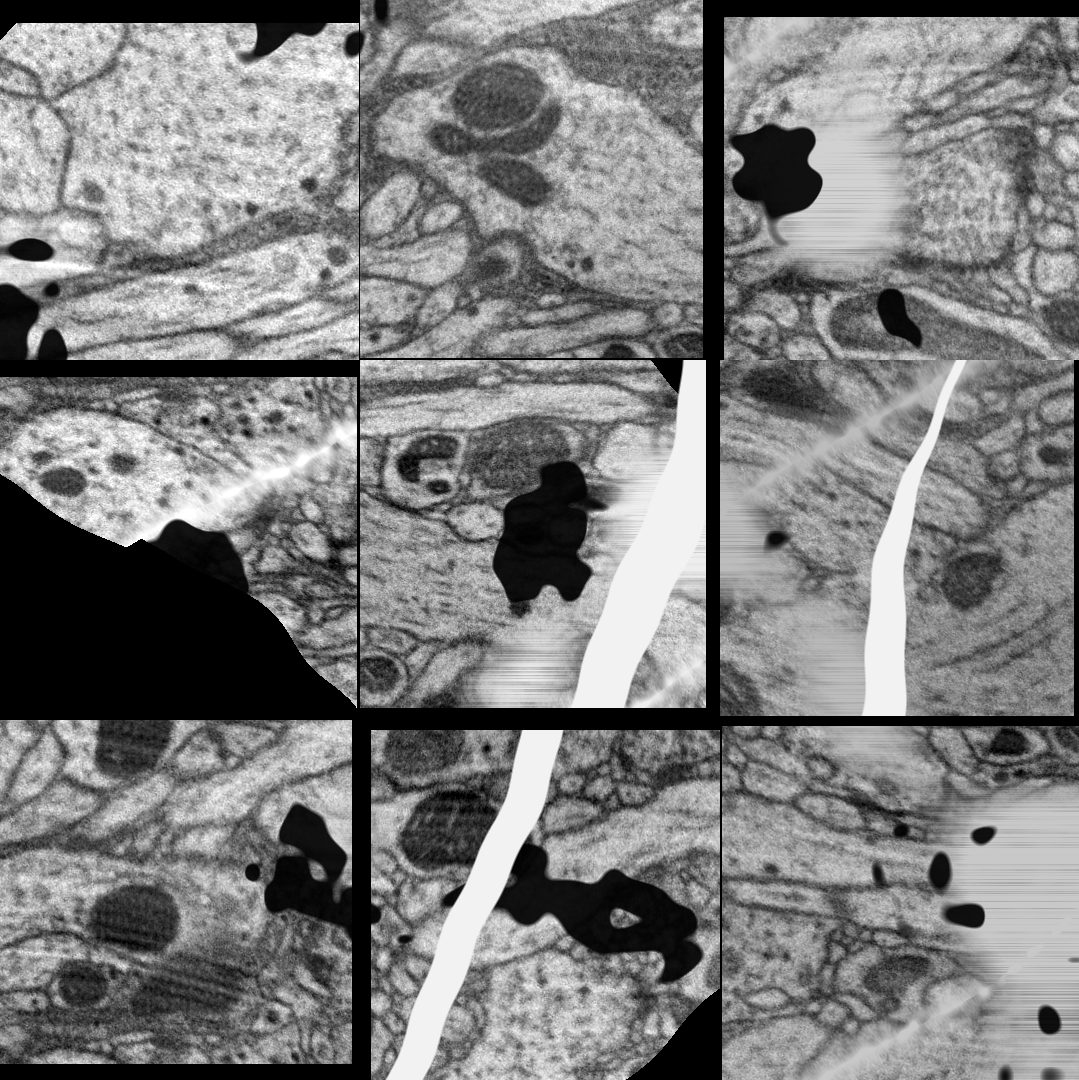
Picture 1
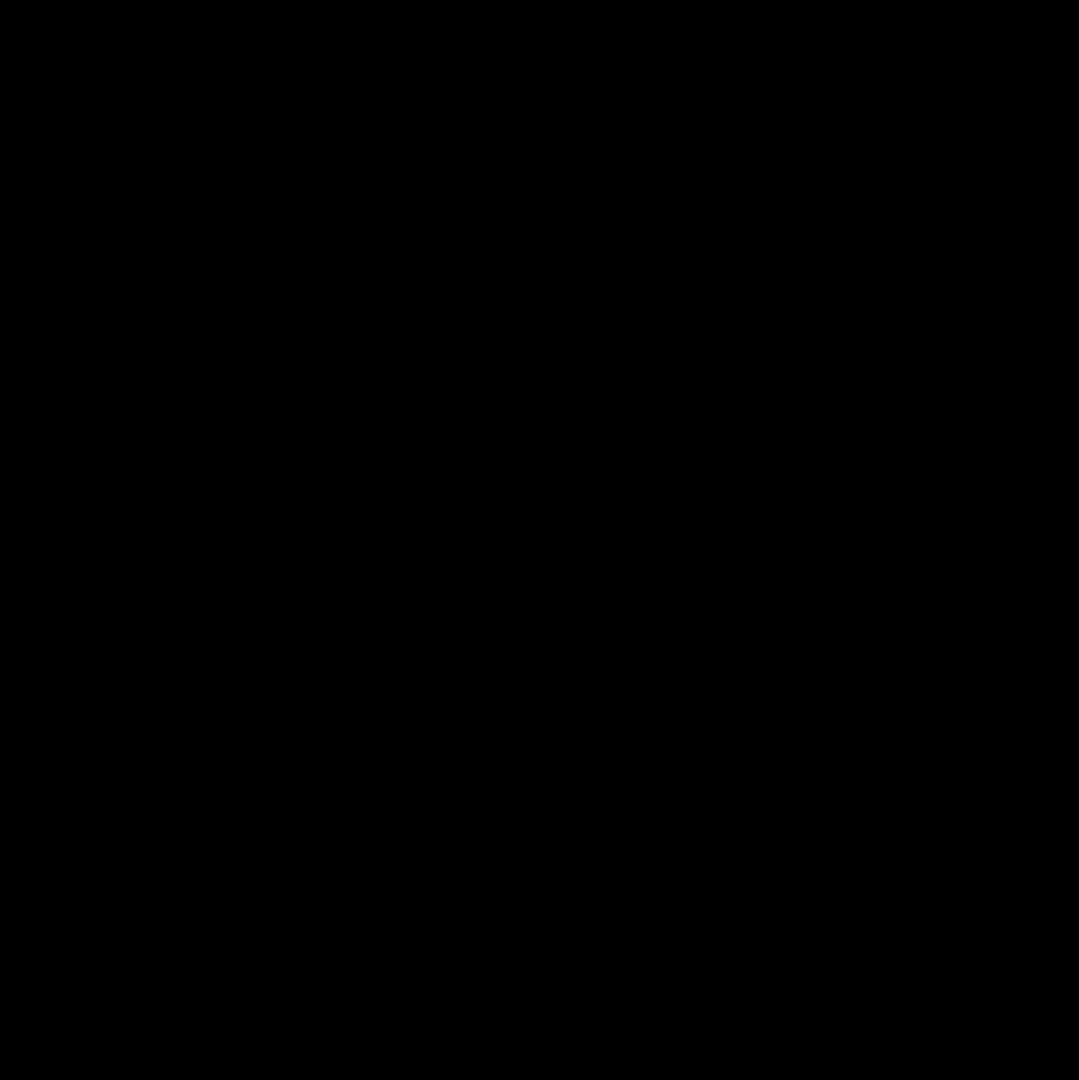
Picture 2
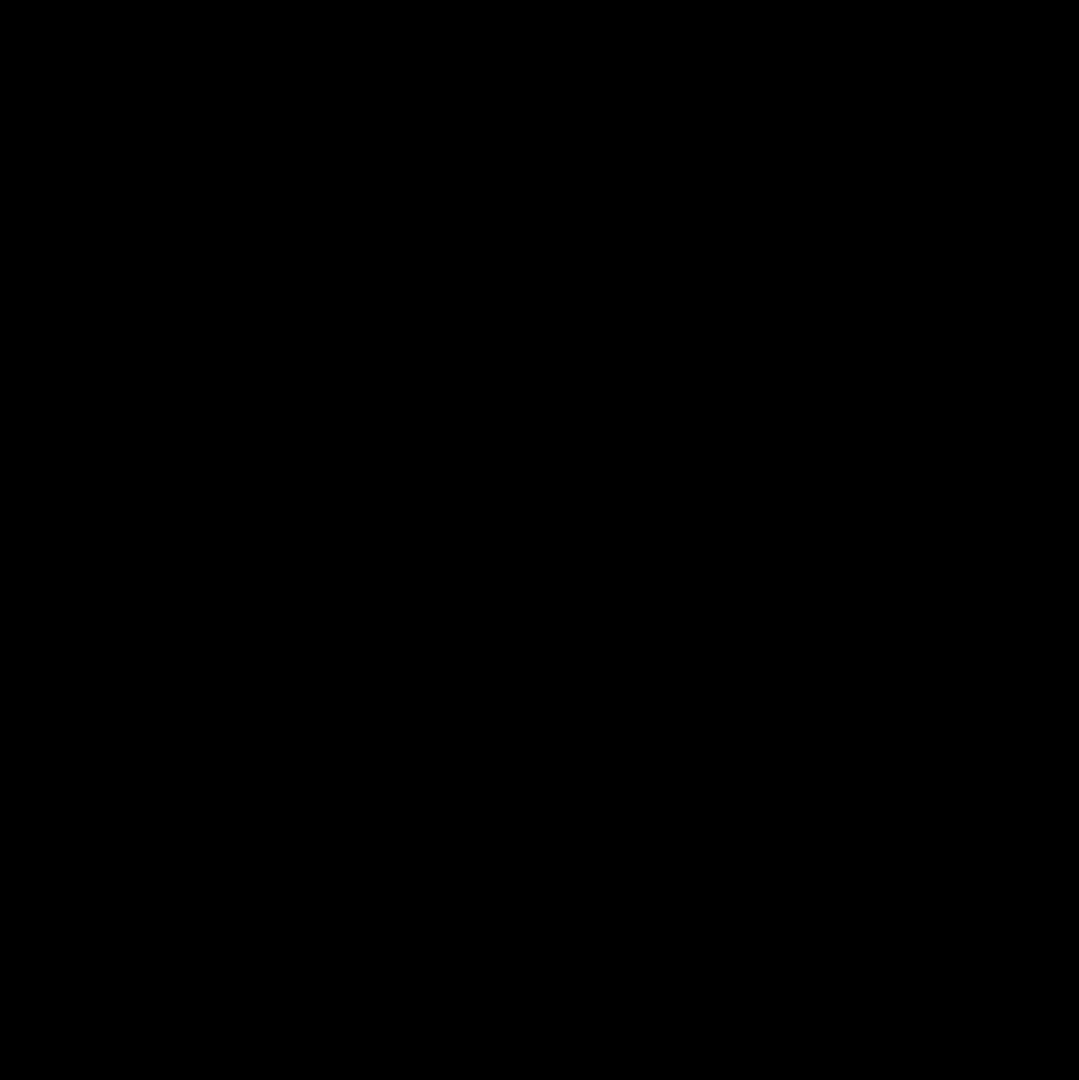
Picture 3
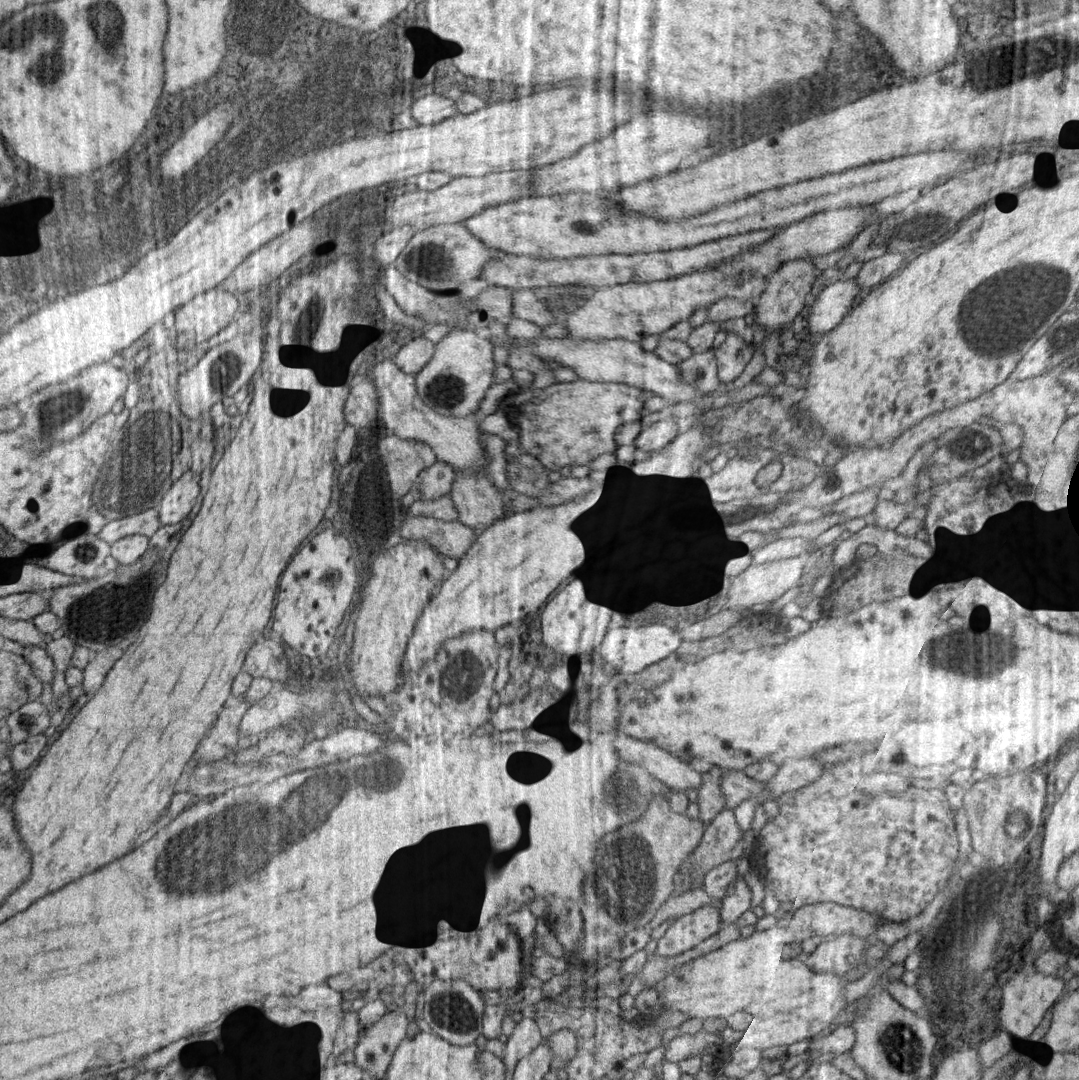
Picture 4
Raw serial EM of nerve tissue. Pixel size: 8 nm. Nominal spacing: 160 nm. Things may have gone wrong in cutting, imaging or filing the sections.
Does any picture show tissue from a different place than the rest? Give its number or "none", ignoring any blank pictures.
none

